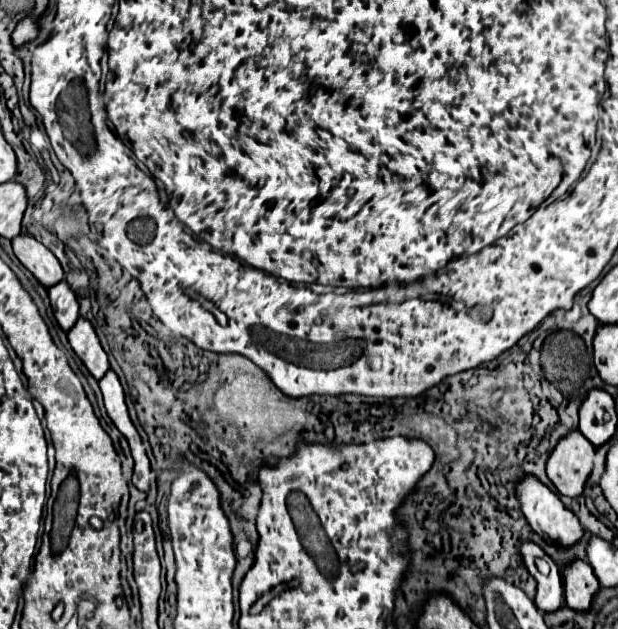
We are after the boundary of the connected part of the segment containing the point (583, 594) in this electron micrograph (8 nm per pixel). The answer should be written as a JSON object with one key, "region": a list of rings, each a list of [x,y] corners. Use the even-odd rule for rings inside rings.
{"region":[[[573,562],[565,572],[565,602],[571,610],[587,612],[599,590],[599,580],[595,578],[587,562]]]}

